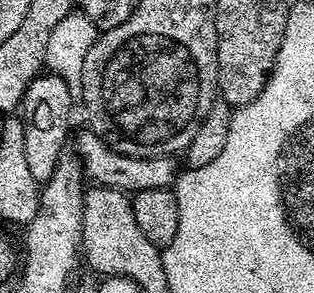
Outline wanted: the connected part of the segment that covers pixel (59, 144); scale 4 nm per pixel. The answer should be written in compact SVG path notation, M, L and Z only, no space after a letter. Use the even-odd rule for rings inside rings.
M43 72L38 77L32 79L26 89L26 94L20 103L21 113L26 113L24 117L24 160L28 160L28 172L32 172L34 181L39 184L49 182L50 177L56 172L56 164L60 156L67 149L66 137L70 134L70 94L71 86L66 83L59 74Z

